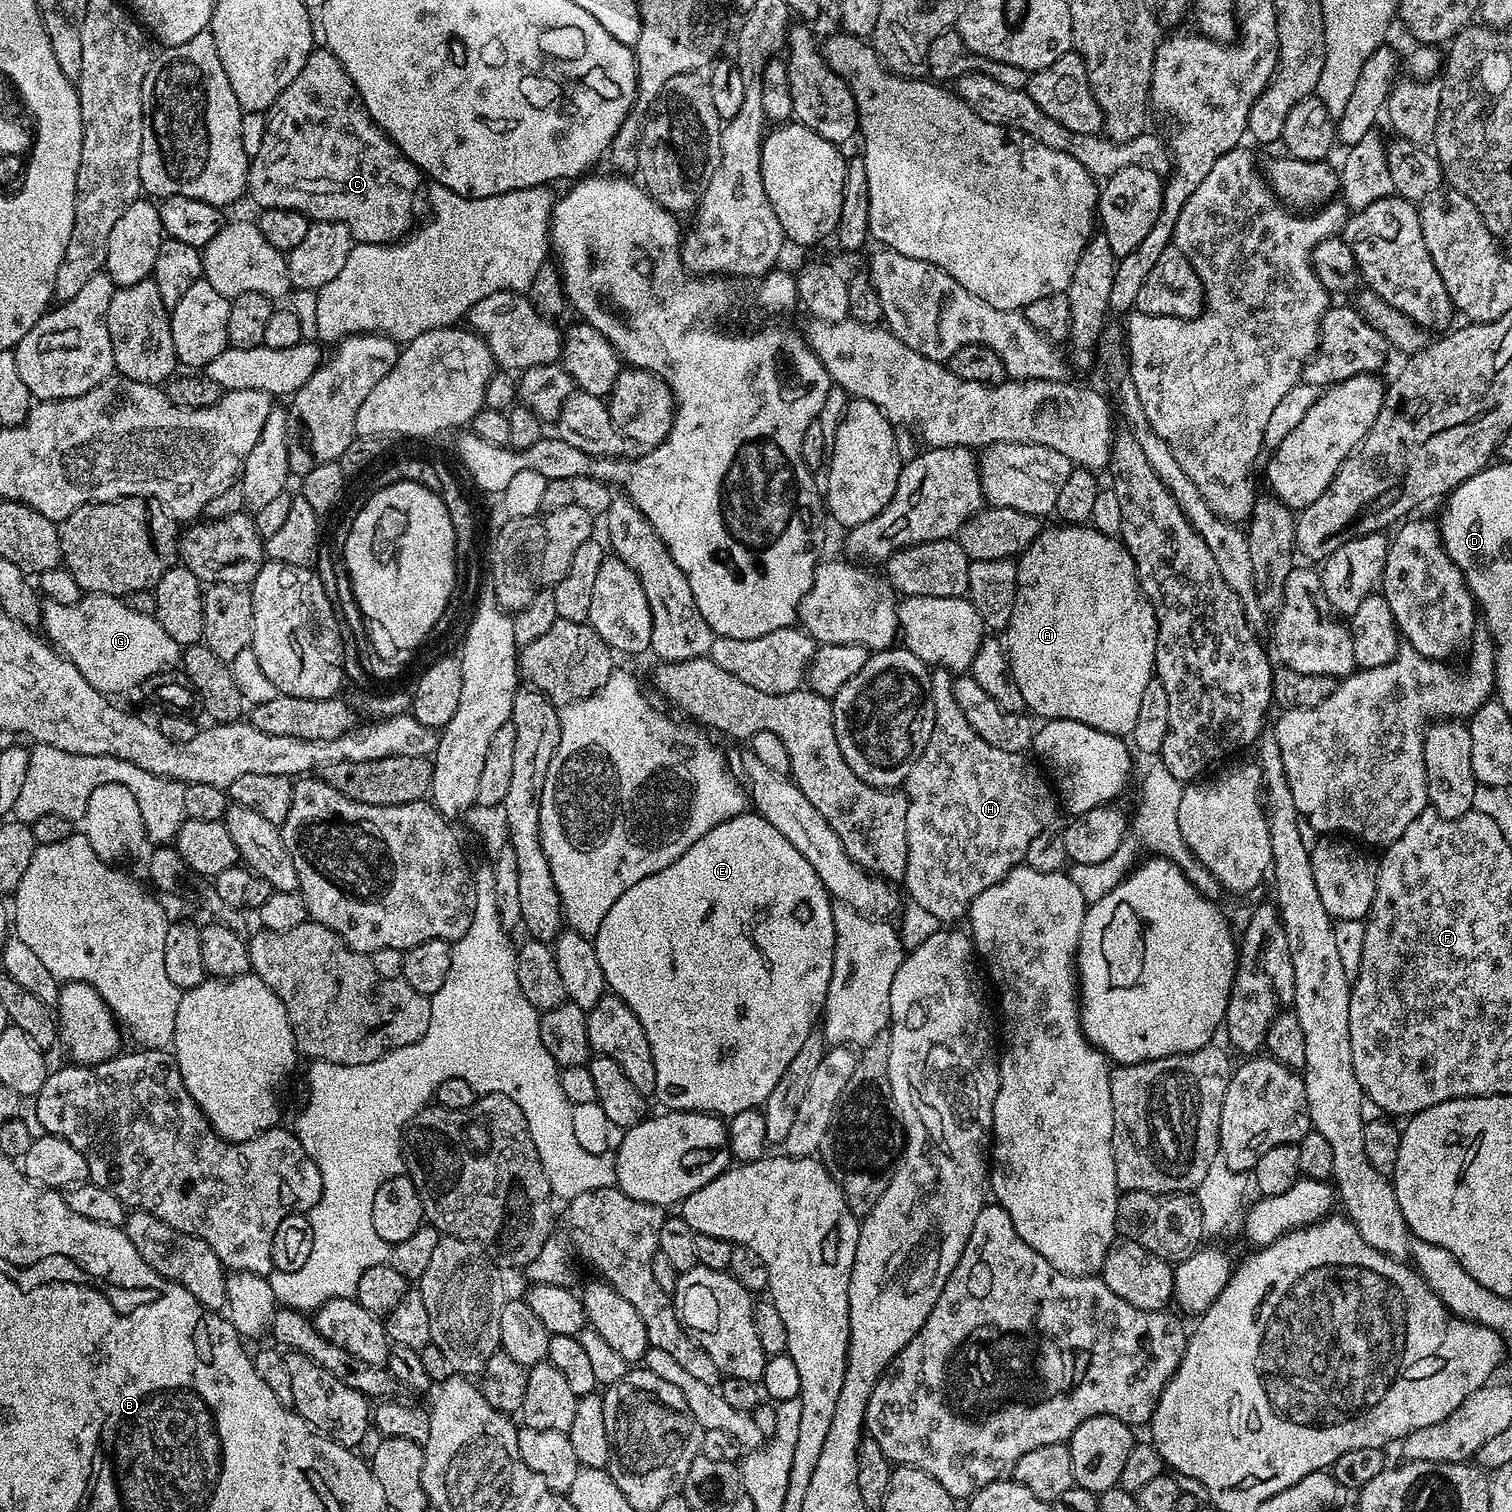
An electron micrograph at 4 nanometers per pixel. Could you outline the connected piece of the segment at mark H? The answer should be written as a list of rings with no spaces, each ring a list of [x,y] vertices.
[[[937,667],[931,673],[930,687],[934,702],[934,730],[906,781],[908,853],[902,884],[912,895],[909,896],[911,903],[934,914],[937,922],[944,922],[956,920],[959,916],[961,919],[982,890],[990,890],[990,886],[1006,878],[1011,868],[1024,864],[1030,842],[1034,842],[1034,838],[1038,838],[1038,834],[1045,831],[1055,818],[1058,800],[1045,773],[1035,763],[1032,765],[1027,755],[990,746],[990,742],[966,722],[966,714],[962,714],[956,701],[953,673]]]

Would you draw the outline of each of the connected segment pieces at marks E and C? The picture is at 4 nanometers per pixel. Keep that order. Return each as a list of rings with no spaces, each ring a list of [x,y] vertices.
[[[745,810],[740,816],[730,818],[714,826],[706,834],[702,834],[702,838],[698,838],[698,842],[694,842],[694,846],[690,846],[690,850],[686,850],[686,854],[682,854],[682,858],[678,858],[670,866],[666,866],[666,870],[658,870],[658,874],[650,874],[650,878],[642,878],[642,882],[634,882],[634,886],[630,886],[630,890],[626,890],[626,894],[622,894],[622,898],[618,898],[618,902],[614,902],[614,906],[610,906],[610,914],[606,914],[606,918],[602,918],[594,937],[598,963],[602,966],[605,985],[621,1000],[624,1000],[626,1006],[630,1006],[630,1010],[634,1010],[634,1018],[638,1018],[638,1022],[642,1022],[642,1030],[646,1030],[646,1042],[650,1042],[650,1054],[654,1054],[654,1082],[656,1083],[654,1096],[655,1099],[658,1098],[664,1103],[665,1109],[673,1112],[711,1112],[713,1116],[727,1118],[734,1114],[742,1114],[742,1110],[760,1108],[766,1102],[766,1098],[770,1098],[770,1090],[774,1090],[778,1078],[782,1078],[786,1066],[790,1066],[790,1061],[794,1059],[794,1054],[798,1054],[802,1042],[806,1042],[808,1035],[817,1027],[824,1010],[826,994],[830,986],[830,974],[834,970],[833,903],[832,897],[822,886],[818,874],[814,874],[814,866],[810,866],[810,862],[806,862],[806,858],[802,858],[802,854],[798,854],[798,850],[794,850],[794,846],[790,846],[790,842],[786,842],[786,838],[782,838],[782,834],[778,834],[778,830],[774,830],[774,826],[770,822],[766,822],[766,818],[757,816],[755,811]]]
[[[320,46],[311,52],[306,58],[306,66],[302,66],[298,78],[294,78],[294,82],[290,82],[290,86],[286,86],[286,90],[282,90],[282,94],[272,103],[266,119],[268,125],[266,126],[266,134],[262,138],[262,150],[258,150],[258,154],[251,157],[248,166],[246,192],[249,197],[252,195],[253,202],[258,206],[257,209],[281,208],[282,210],[298,210],[313,222],[333,220],[347,226],[353,241],[357,244],[395,244],[396,241],[404,239],[405,236],[413,231],[414,223],[412,224],[412,219],[416,216],[416,195],[419,192],[421,195],[422,192],[422,184],[420,188],[422,173],[420,169],[413,166],[410,158],[406,158],[402,154],[402,150],[398,150],[396,143],[376,124],[358,94],[356,83],[350,78],[350,74],[346,74],[342,62],[338,62],[338,58],[334,58],[334,54],[328,51],[327,48]]]

